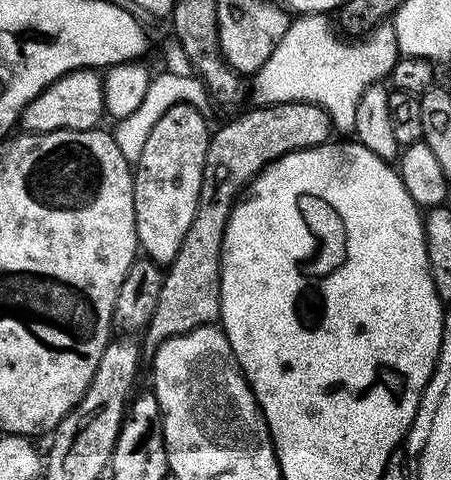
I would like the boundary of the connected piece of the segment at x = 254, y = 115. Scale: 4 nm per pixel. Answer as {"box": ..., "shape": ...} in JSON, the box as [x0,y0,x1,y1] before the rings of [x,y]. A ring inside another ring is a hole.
{"box":[142,102,334,352],"shape":[[[279,102],[273,106],[253,105],[251,109],[238,115],[233,122],[211,131],[202,168],[198,208],[182,239],[182,248],[178,248],[178,256],[166,267],[162,292],[158,292],[158,304],[154,304],[154,316],[142,334],[145,351],[153,352],[164,341],[199,326],[220,322],[222,240],[232,207],[268,163],[295,150],[323,146],[334,134],[330,116],[318,104]]]}

